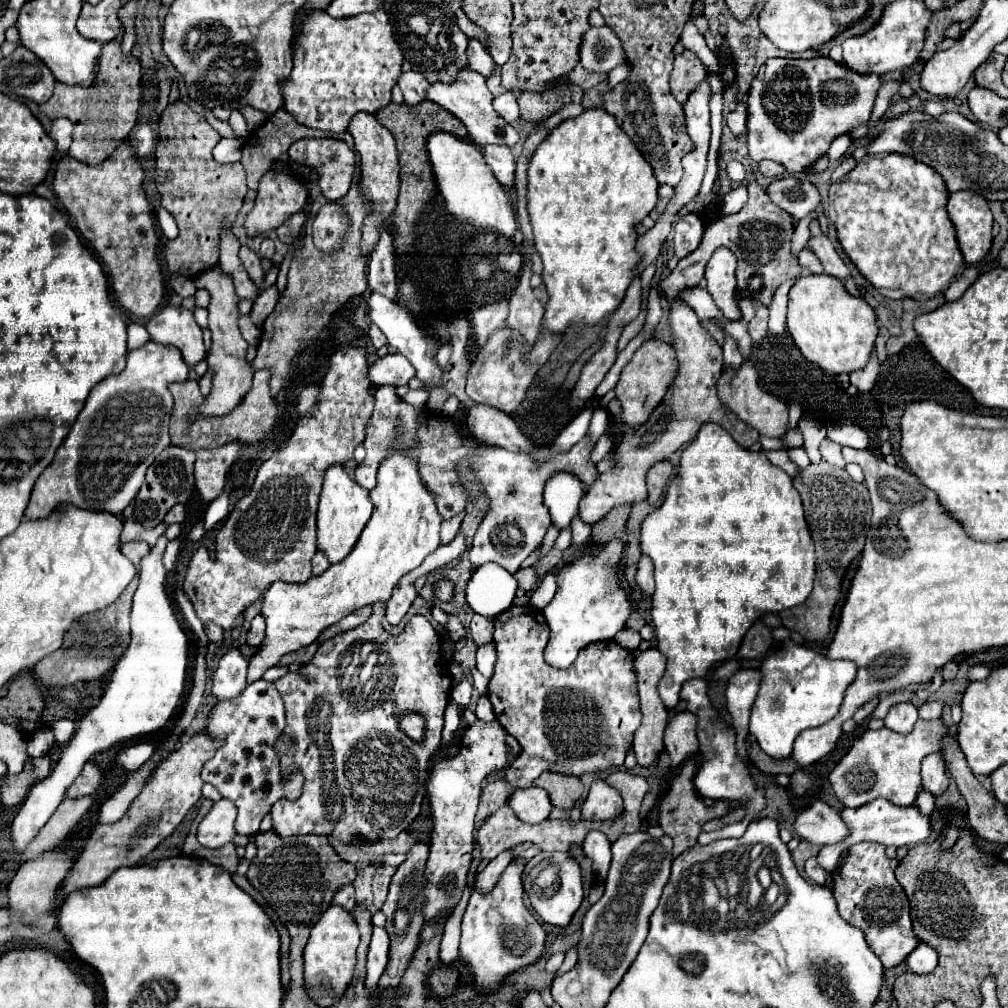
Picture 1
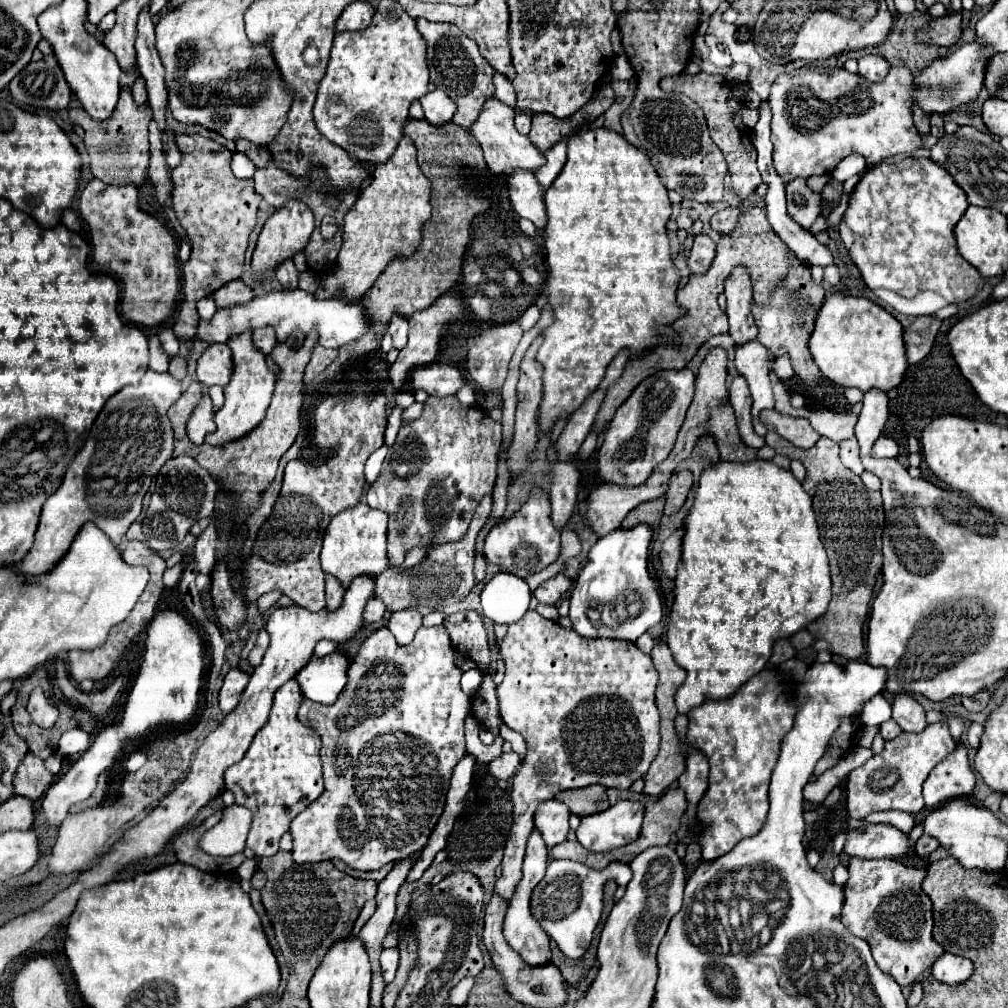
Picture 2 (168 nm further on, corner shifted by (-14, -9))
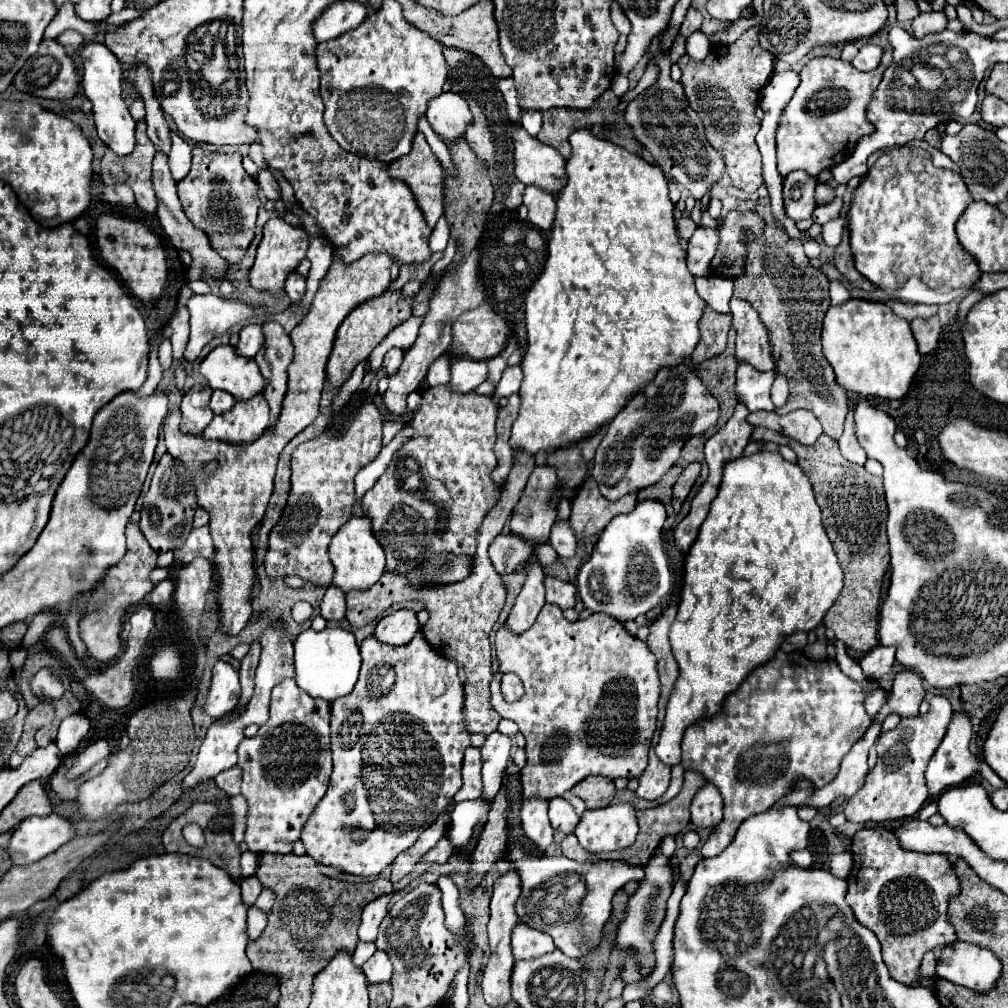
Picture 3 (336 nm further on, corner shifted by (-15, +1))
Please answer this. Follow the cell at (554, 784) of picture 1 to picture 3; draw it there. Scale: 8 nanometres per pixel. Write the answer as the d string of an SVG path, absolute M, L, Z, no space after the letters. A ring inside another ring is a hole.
M587 777L579 785L575 785L573 795L581 797L587 805L587 809L599 809L607 807L615 795L615 785L607 777Z

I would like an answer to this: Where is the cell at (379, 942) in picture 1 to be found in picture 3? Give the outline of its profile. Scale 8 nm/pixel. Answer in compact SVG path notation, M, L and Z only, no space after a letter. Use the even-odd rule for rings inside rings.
M375 951L375 955L367 963L363 963L361 971L369 983L385 983L391 979L393 965L385 951Z

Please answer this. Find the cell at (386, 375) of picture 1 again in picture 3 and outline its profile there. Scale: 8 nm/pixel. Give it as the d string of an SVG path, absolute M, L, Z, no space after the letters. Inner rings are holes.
M455 359L451 363L451 381L449 385L457 393L471 393L487 379L487 365L485 361L473 359Z

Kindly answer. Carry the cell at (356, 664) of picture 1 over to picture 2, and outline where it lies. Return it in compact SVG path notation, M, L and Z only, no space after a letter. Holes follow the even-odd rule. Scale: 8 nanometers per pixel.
M422 627L414 641L406 647L398 647L398 643L394 643L394 635L390 635L390 629L378 629L376 633L372 633L358 649L356 657L350 661L348 667L348 683L342 691L342 695L336 699L334 705L320 705L314 701L304 699L298 711L298 719L302 719L302 723L306 723L308 727L314 727L314 731L320 735L322 739L322 749L320 749L320 759L324 765L324 793L310 803L310 807L306 807L306 811L302 811L298 817L292 819L290 823L290 833L292 833L292 855L296 863L316 863L316 861L324 861L324 859L342 859L344 863L352 865L354 869L362 869L362 871L378 871L382 865L390 863L390 861L400 861L410 857L412 853L418 853L442 809L444 809L444 801L446 801L446 791L450 787L450 775L454 765L464 757L466 753L466 743L464 743L464 719L468 715L468 695L460 689L460 677L462 671L456 667L454 663L454 647L450 643L450 635L446 635L444 627Z

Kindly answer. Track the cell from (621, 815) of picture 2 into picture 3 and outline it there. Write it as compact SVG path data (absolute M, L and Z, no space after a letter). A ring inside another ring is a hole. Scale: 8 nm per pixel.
M619 803L585 811L575 829L575 837L589 853L605 853L631 847L635 843L637 831L639 827L635 809L629 803Z

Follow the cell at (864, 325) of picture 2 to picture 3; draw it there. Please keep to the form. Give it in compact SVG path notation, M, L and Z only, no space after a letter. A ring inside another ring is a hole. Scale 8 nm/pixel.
M849 299L843 305L831 307L825 315L823 323L823 353L831 363L837 383L853 395L859 397L881 397L881 399L897 399L903 401L907 391L921 367L921 355L917 351L917 341L913 339L911 327L907 319L897 317L887 305L883 303L869 303L861 299Z

